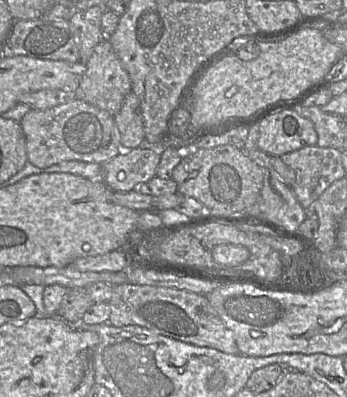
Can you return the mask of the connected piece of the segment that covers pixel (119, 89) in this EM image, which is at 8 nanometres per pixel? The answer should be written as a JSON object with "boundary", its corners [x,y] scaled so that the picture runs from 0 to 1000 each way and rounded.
{"boundary":[[[308,96],[297,98],[268,126],[259,146],[233,169],[233,202],[216,227],[219,249],[251,257],[291,277],[334,290],[349,275],[360,244],[380,229],[375,194],[334,139]]]}

